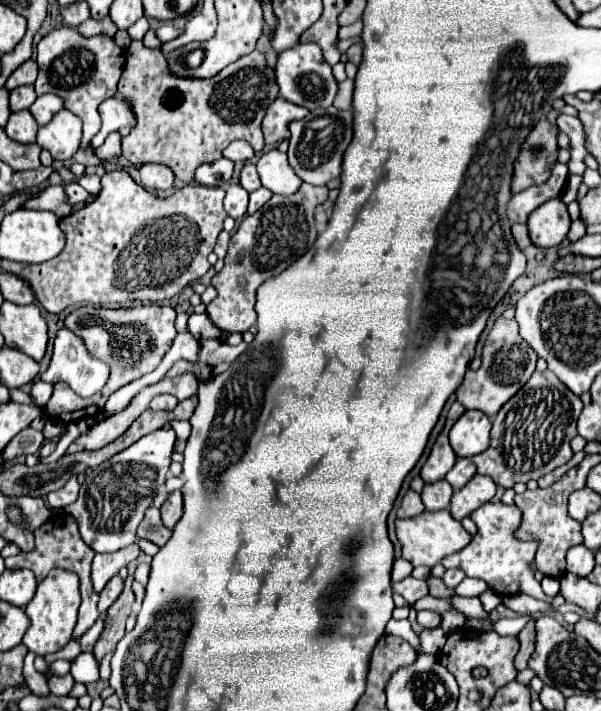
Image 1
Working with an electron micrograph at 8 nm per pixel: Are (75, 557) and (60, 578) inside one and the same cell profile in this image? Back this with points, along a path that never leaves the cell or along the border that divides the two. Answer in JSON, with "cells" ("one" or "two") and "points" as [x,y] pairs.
{"cells":"two","points":[[37,582],[43,581],[49,575],[49,572],[55,568],[67,569],[78,575],[81,605],[71,639]]}

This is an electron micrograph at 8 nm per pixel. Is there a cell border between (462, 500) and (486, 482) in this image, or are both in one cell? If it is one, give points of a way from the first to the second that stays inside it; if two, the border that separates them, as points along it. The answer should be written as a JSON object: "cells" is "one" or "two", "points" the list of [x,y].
{"cells":"one","points":[[459,498]]}

